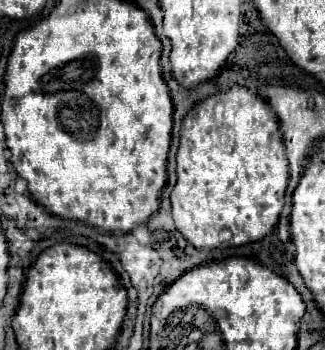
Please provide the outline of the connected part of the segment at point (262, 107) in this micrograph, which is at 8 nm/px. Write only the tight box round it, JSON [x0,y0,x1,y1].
[170,86,288,250]

